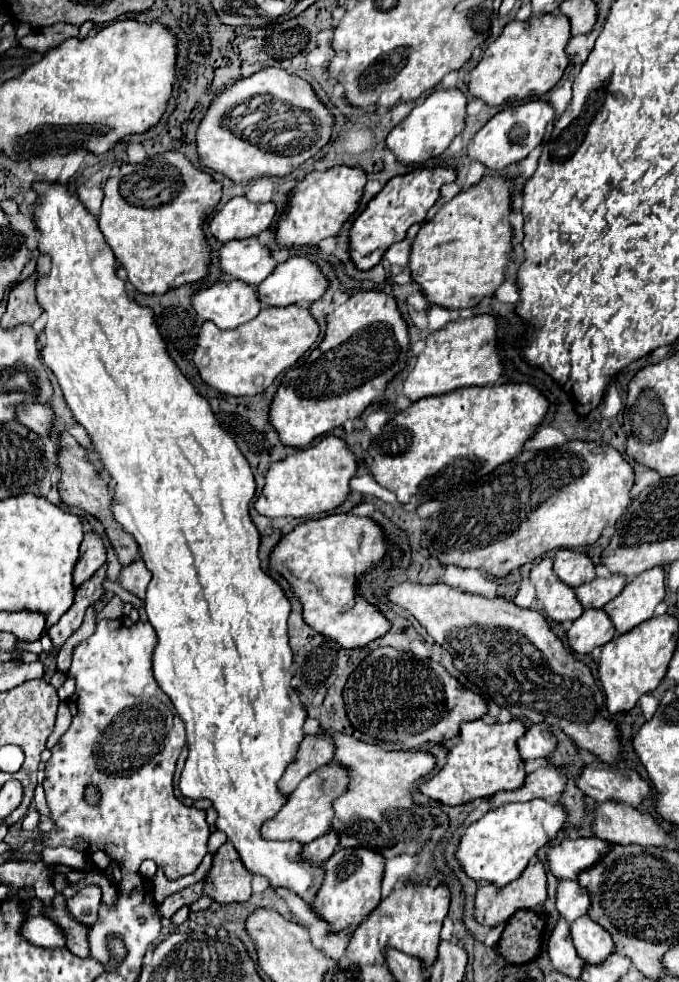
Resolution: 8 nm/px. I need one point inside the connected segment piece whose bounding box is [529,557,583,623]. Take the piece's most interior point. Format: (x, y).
(559, 602)

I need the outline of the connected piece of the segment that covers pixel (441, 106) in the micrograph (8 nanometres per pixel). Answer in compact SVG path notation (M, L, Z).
M459 89L433 91L421 105L415 105L413 111L397 127L391 129L391 133L387 135L387 149L393 151L397 163L401 165L421 165L427 159L441 155L463 131L465 107L467 99Z

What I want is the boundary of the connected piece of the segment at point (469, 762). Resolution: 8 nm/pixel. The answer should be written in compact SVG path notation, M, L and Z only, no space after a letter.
M517 719L509 723L483 723L469 721L461 723L459 743L447 753L447 763L425 783L419 791L431 801L443 805L465 805L473 799L485 799L497 791L515 791L525 783L523 759L517 755L517 739L525 733L525 725Z

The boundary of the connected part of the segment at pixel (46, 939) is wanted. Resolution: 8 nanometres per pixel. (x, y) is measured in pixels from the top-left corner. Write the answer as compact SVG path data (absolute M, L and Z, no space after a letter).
M33 917L33 919L23 921L21 934L31 945L39 945L39 947L63 947L65 945L61 929L53 921L47 921L45 917Z

